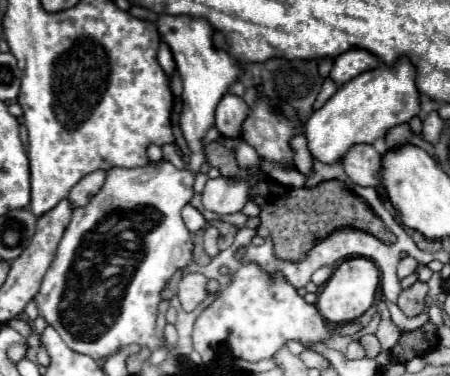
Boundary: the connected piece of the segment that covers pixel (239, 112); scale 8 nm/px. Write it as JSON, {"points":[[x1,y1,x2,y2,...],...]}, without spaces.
{"points":[[227,93,219,105,217,105,217,111,215,111,215,127,219,129,219,133,223,137,239,137,241,135,241,127,243,127,243,121,247,119,247,115,251,113,251,109,247,107,247,103,233,95,233,93]]}

